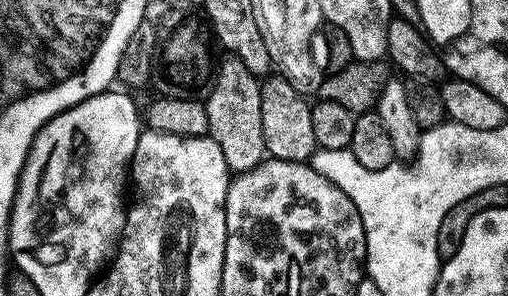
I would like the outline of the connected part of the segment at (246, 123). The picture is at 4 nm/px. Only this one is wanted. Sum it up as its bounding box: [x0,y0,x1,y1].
[204,59,267,174]

